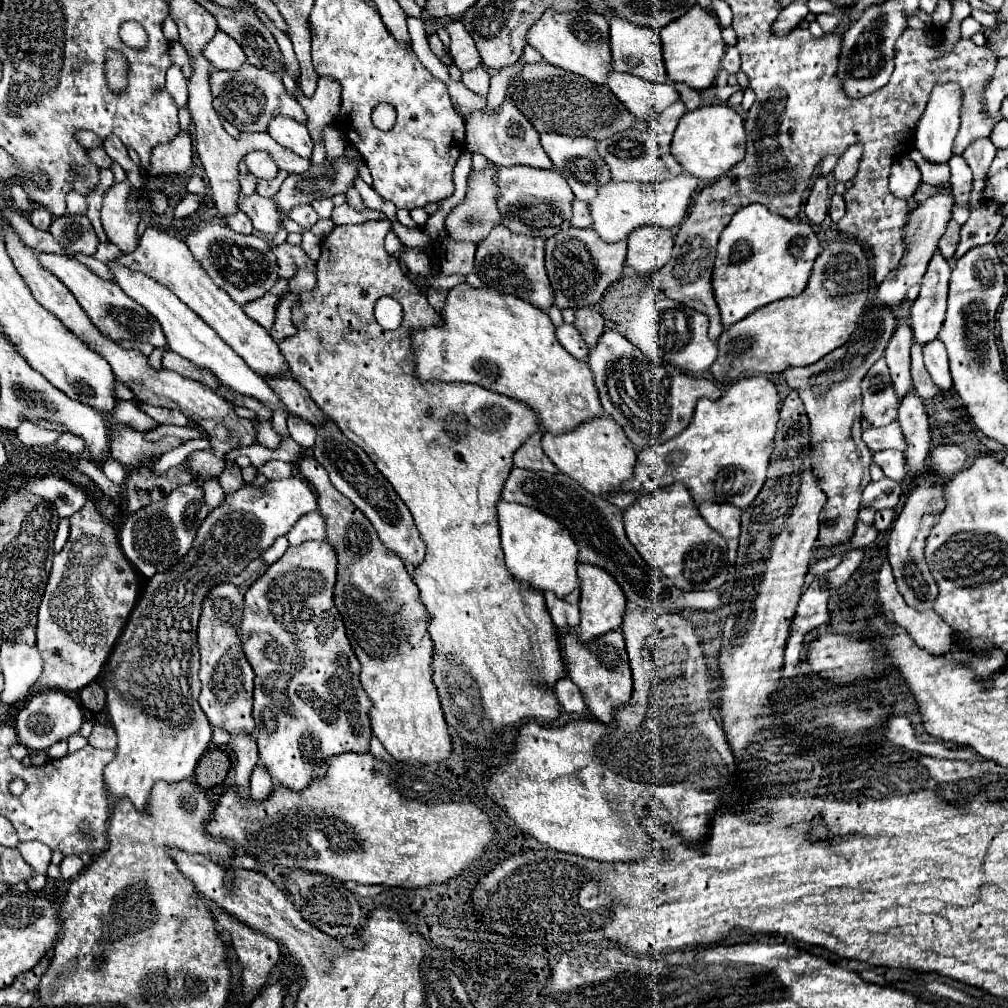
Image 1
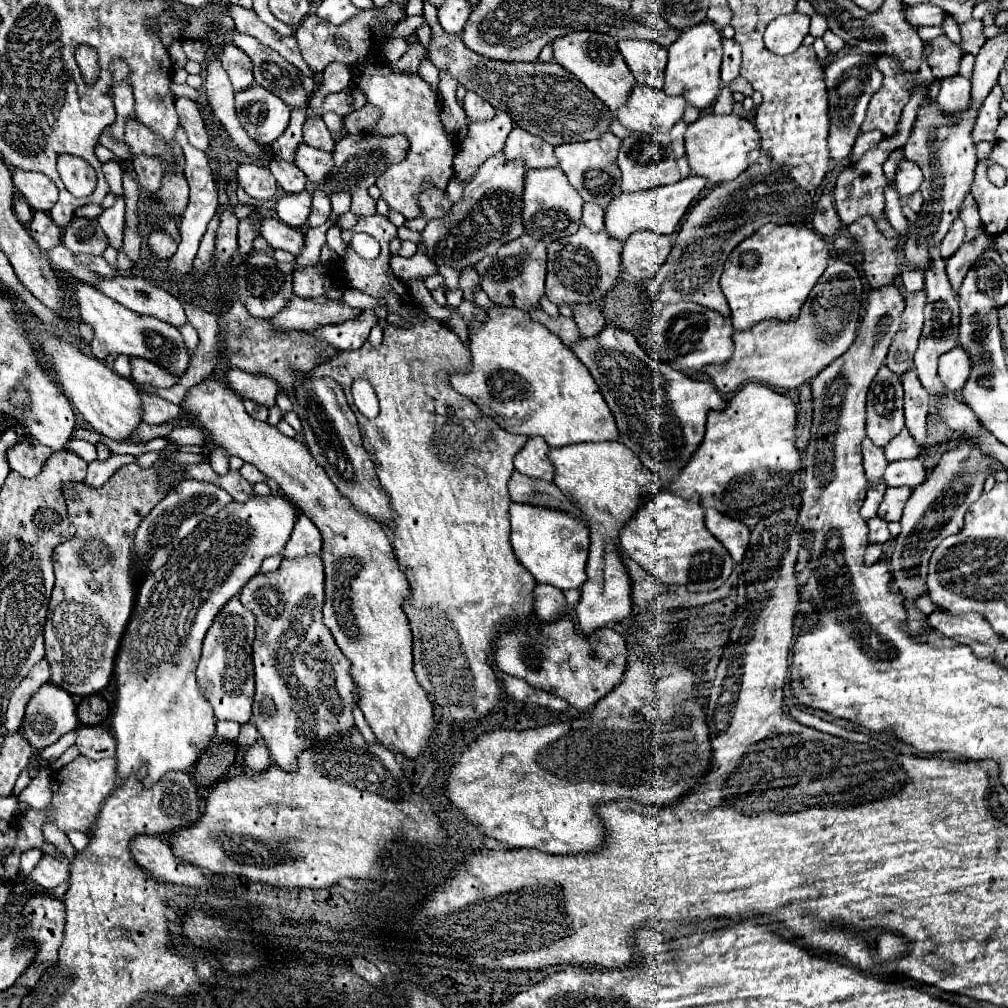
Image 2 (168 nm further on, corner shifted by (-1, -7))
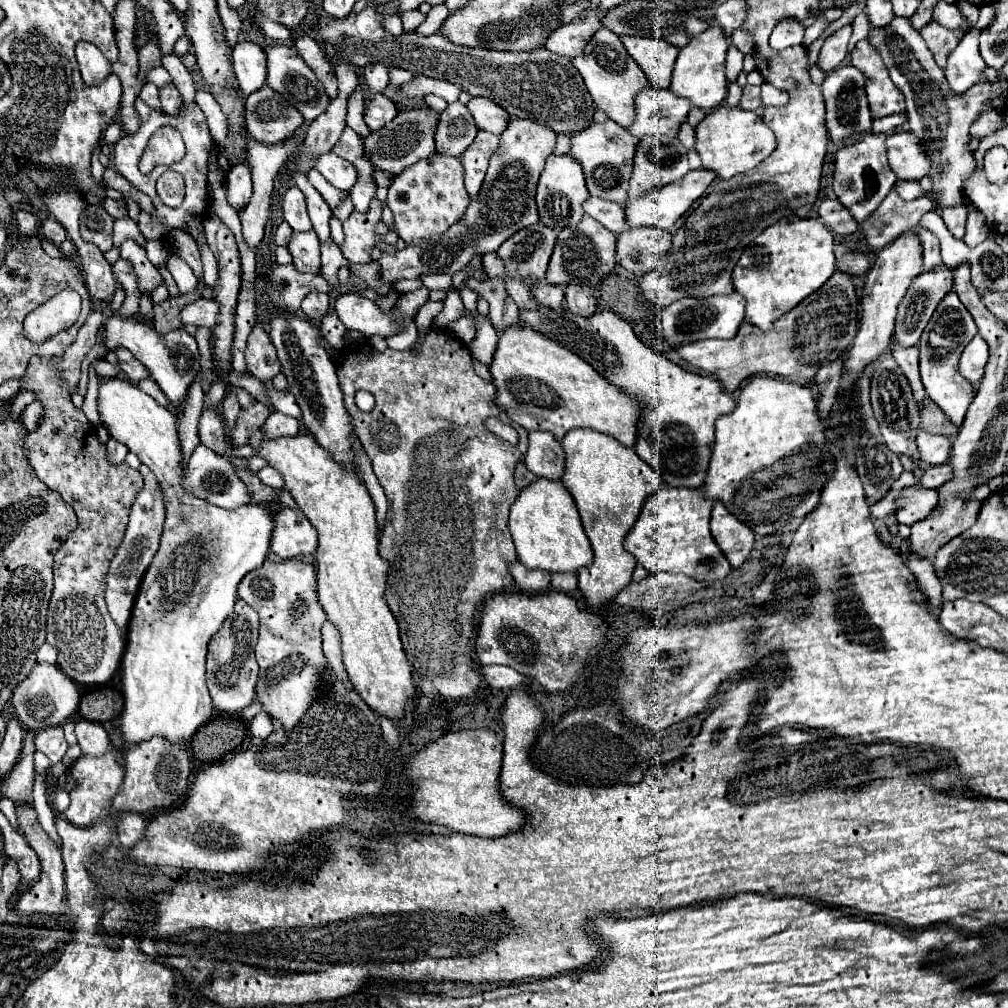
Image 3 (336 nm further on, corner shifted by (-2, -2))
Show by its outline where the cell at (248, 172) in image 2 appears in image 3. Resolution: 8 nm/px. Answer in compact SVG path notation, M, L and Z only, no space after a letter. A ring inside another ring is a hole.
M247 164L233 166L227 174L227 200L235 210L241 210L253 192L253 182Z

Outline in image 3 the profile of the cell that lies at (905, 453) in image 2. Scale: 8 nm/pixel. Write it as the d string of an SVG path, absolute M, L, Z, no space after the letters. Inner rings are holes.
M923 430L917 432L917 450L921 456L921 466L935 466L935 464L943 464L949 460L949 438L945 436L933 436L927 434Z

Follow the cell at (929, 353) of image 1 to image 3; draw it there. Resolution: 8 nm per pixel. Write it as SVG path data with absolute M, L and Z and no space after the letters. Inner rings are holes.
M977 334L977 336L967 344L967 348L965 348L963 354L961 354L959 374L961 374L963 378L967 378L971 384L979 382L979 380L983 378L987 358L989 358L987 342Z

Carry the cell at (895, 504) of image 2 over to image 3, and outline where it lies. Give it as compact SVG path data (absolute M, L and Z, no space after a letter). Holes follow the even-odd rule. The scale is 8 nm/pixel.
M909 486L899 492L901 496L895 500L897 522L911 526L911 522L919 522L929 514L933 504L937 504L937 492L921 486Z

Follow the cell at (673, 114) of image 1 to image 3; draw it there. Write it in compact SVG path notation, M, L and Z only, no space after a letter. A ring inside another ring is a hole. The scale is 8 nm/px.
M683 122L679 128L679 140L687 150L691 150L695 146L695 130L687 122Z

